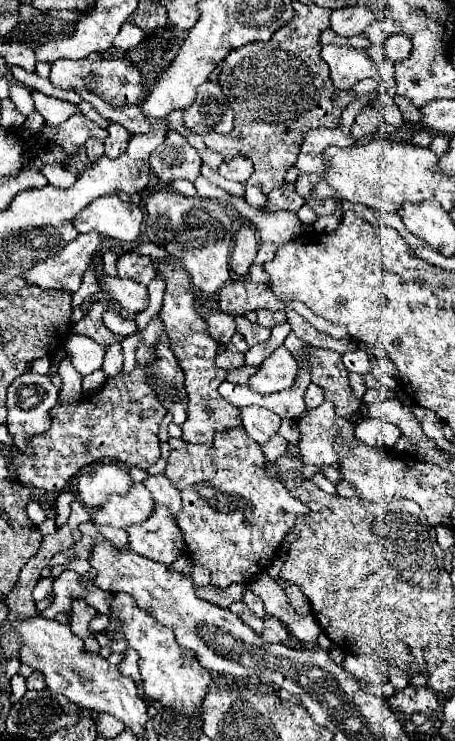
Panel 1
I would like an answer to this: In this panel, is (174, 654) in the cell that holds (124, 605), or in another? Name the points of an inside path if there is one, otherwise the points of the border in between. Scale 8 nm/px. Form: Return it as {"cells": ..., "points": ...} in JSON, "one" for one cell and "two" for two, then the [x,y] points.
{"cells":"one","points":[[141,645]]}

